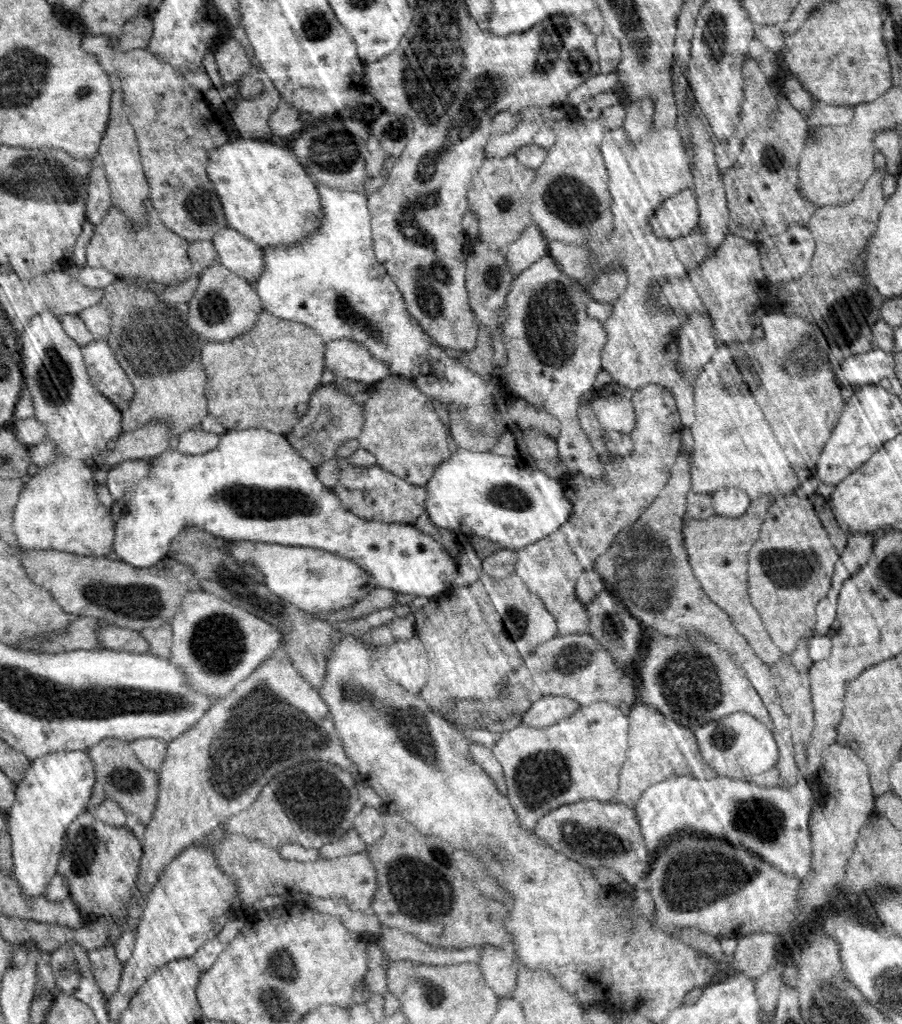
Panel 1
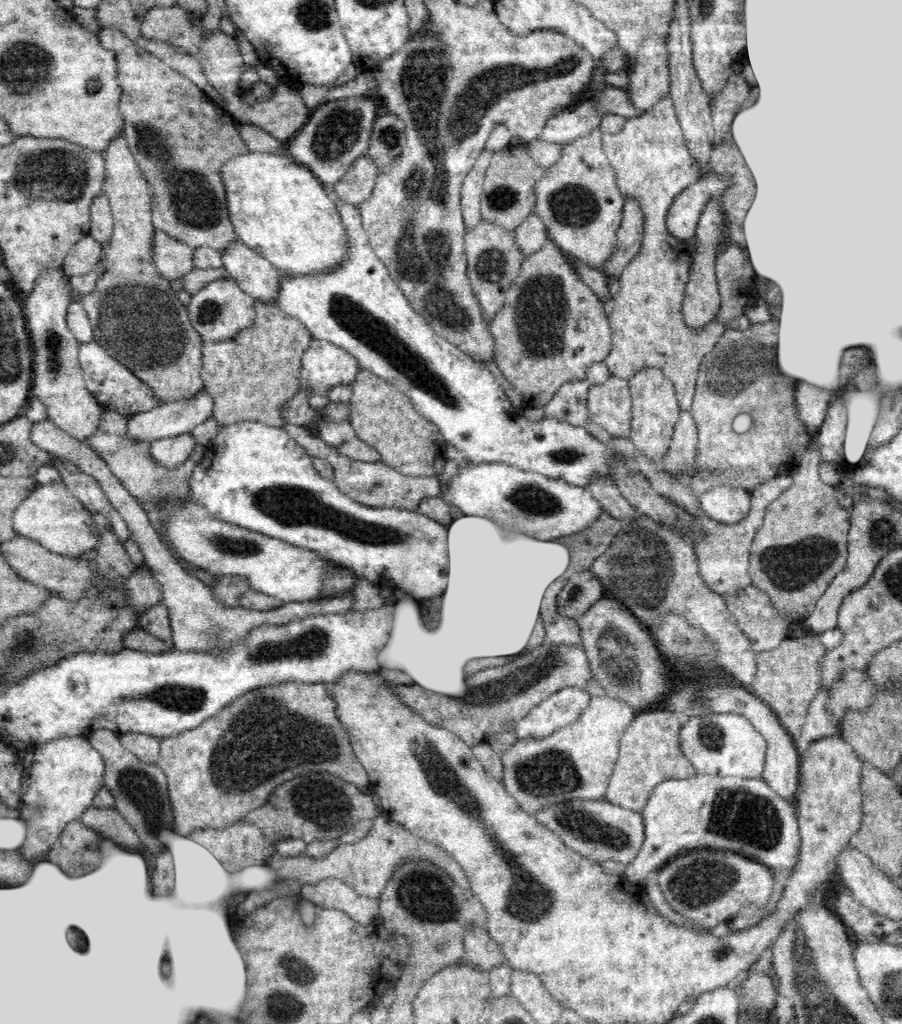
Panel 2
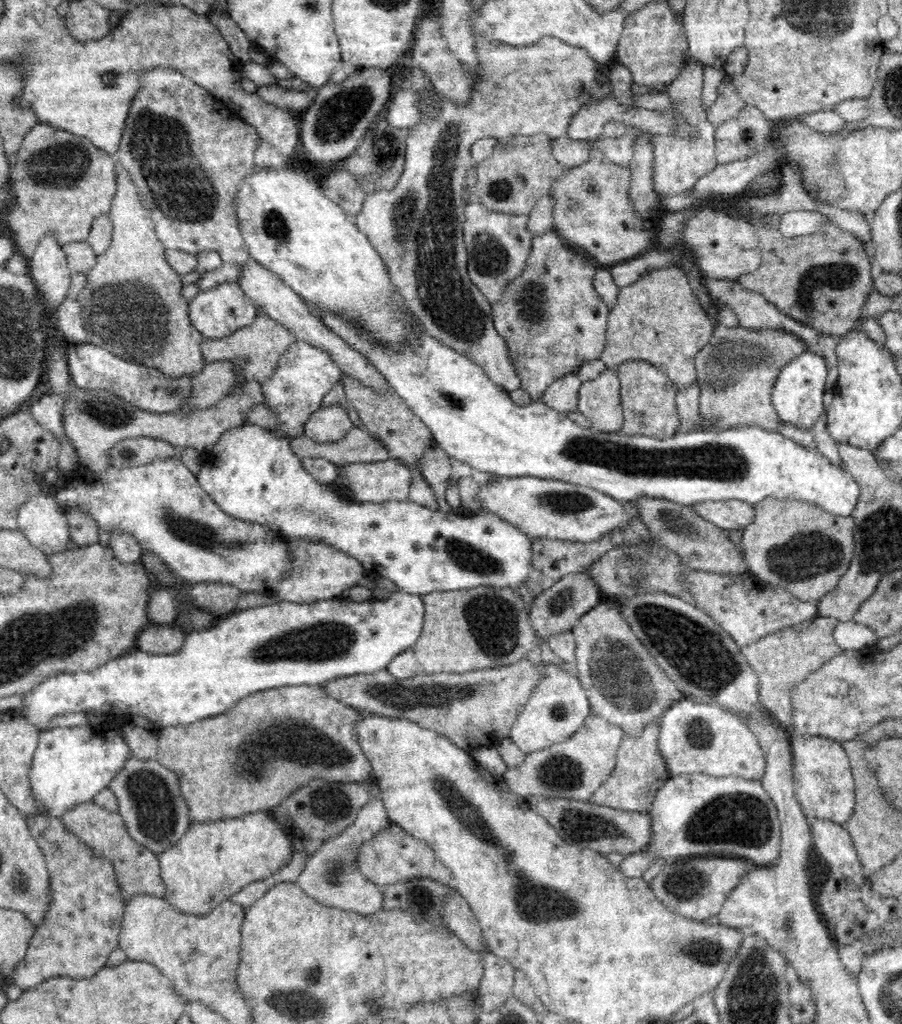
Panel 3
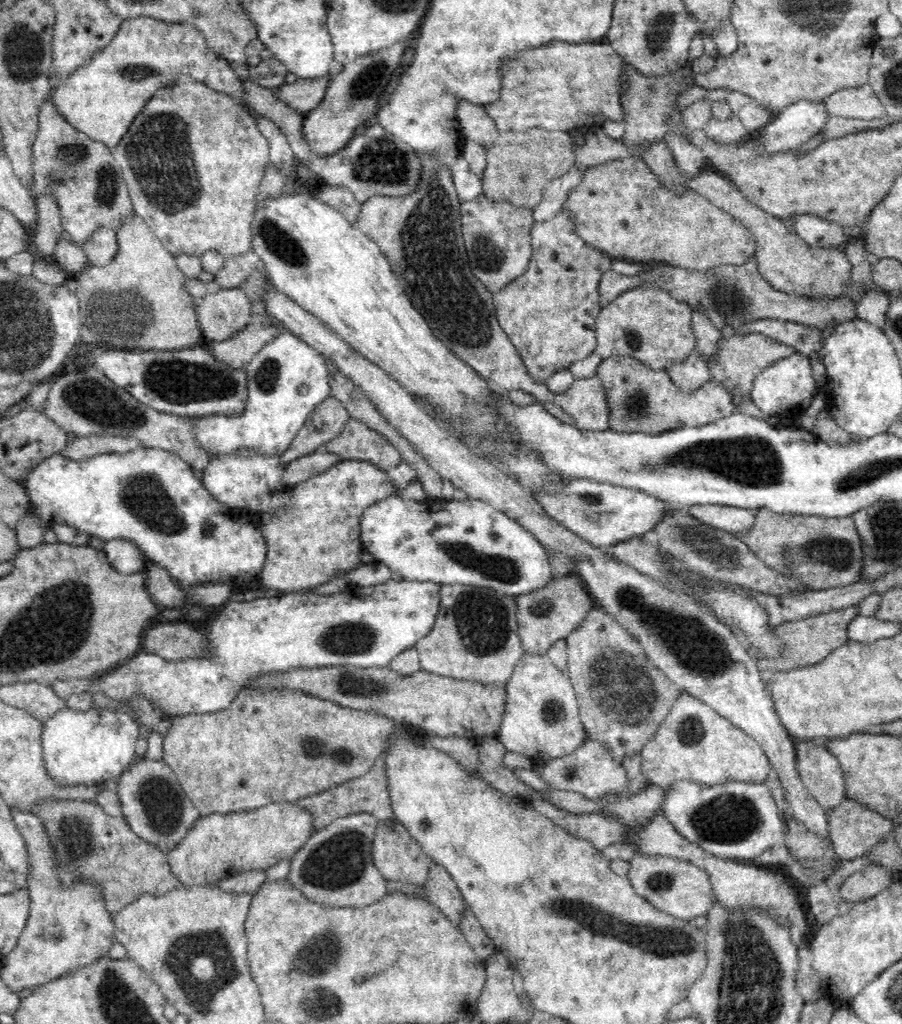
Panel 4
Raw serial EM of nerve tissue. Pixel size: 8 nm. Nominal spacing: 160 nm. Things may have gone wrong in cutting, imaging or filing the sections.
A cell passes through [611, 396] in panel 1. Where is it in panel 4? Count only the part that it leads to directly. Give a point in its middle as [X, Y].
[422, 235]

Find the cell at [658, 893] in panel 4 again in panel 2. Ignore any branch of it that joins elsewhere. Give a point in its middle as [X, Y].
[712, 887]

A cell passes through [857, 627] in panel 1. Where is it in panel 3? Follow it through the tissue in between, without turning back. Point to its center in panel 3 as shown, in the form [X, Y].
[900, 594]

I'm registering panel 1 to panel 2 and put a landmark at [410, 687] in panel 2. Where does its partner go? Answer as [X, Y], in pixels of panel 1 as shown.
[410, 687]

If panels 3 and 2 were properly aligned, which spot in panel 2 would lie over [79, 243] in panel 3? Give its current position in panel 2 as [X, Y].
[79, 243]

